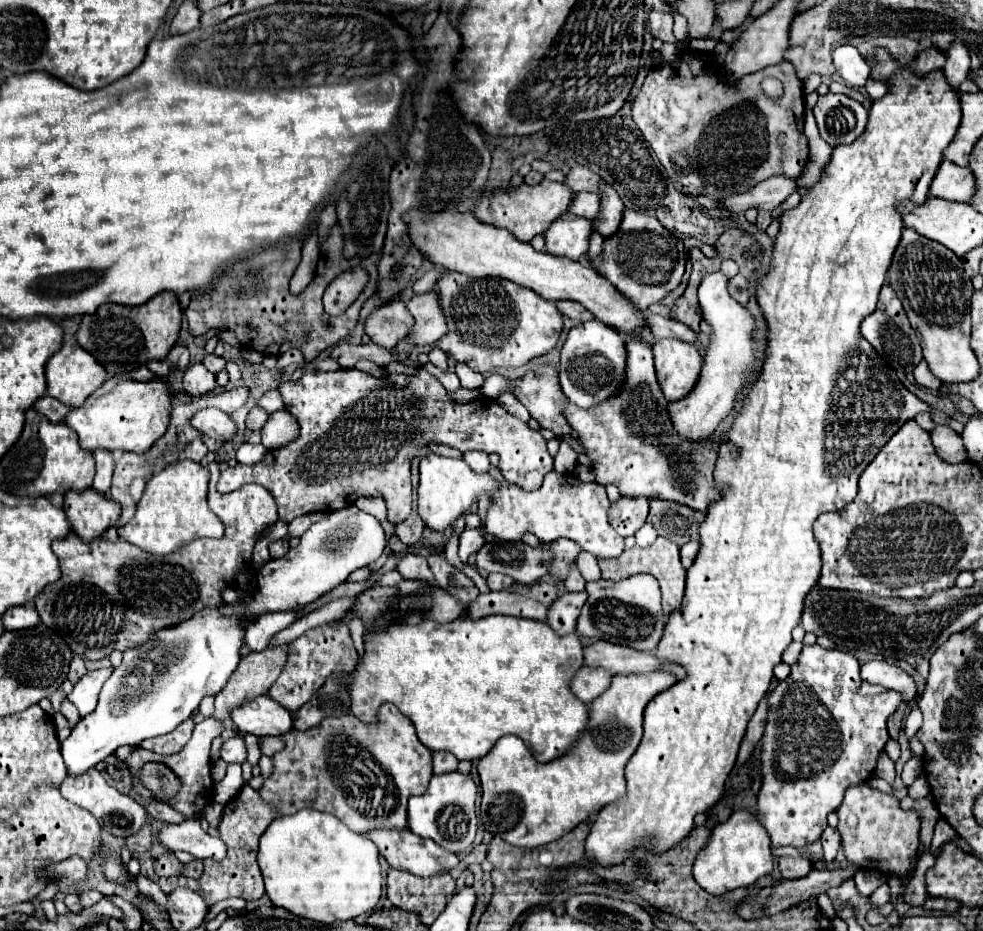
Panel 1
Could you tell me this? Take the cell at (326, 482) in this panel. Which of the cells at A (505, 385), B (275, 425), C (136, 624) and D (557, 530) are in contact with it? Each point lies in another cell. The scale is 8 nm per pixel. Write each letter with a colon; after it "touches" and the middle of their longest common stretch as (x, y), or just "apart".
A: touches (489, 397)
B: touches (298, 430)
C: touches (248, 484)
D: touches (526, 489)

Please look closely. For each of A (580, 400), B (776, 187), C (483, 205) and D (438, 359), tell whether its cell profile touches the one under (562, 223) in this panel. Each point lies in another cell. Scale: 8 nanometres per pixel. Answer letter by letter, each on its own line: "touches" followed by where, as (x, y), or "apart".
A: apart
B: apart
C: touches (554, 221)
D: apart

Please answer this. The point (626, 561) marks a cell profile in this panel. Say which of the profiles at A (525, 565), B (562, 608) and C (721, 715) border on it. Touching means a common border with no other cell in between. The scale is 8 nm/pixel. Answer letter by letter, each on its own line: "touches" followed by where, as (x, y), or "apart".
A: apart
B: apart
C: touches (683, 595)

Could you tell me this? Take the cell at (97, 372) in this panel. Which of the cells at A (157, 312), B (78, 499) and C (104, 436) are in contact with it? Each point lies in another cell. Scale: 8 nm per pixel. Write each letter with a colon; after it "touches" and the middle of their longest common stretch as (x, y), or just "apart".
A: touches (93, 357)
B: apart
C: touches (89, 395)

